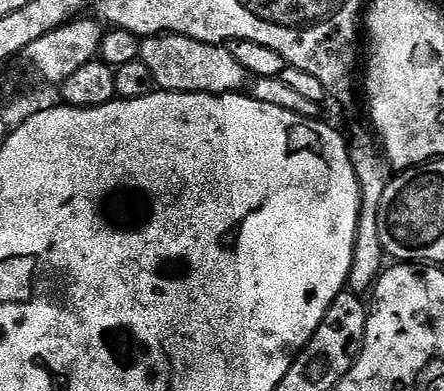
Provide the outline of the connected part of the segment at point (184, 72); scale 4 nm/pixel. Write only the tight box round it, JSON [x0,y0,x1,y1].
[139,34,247,94]

